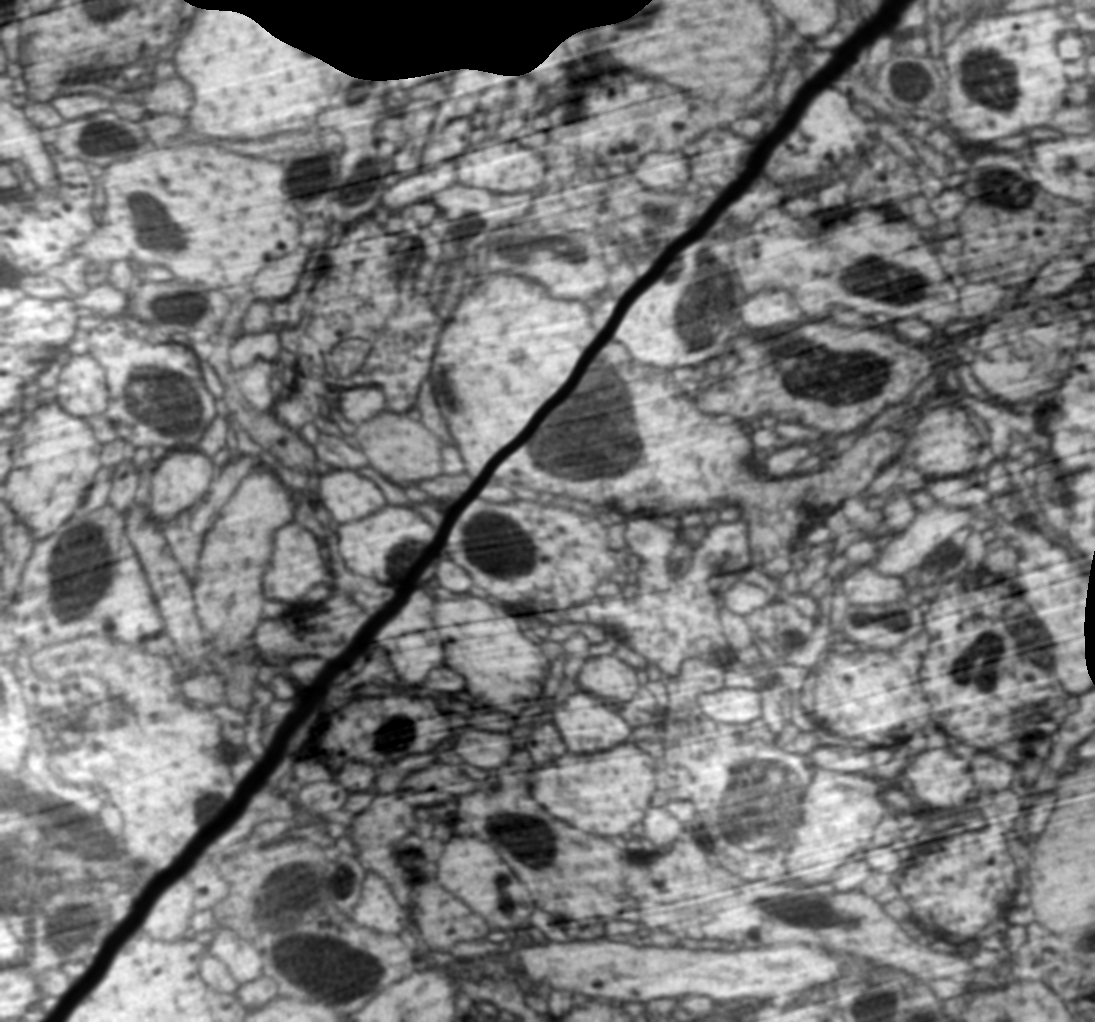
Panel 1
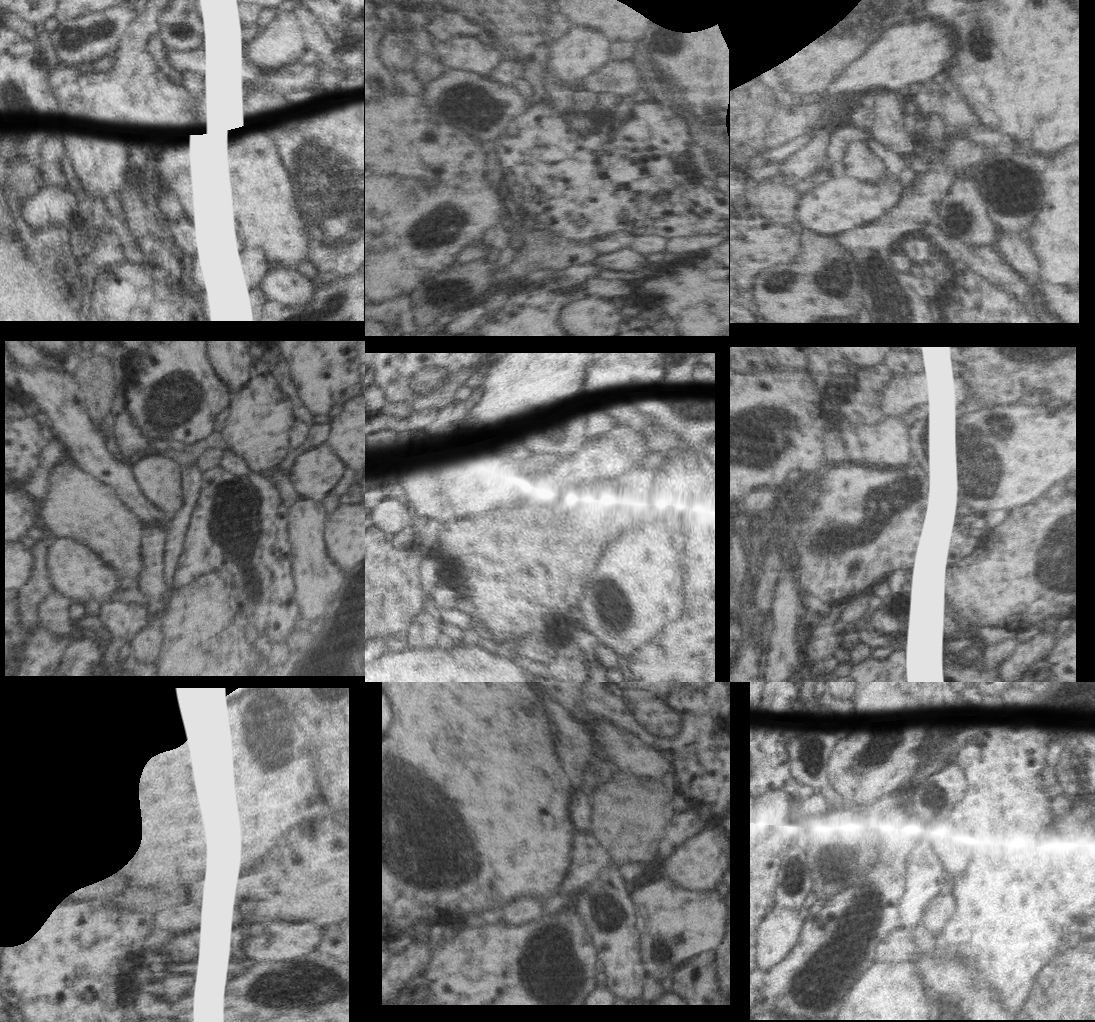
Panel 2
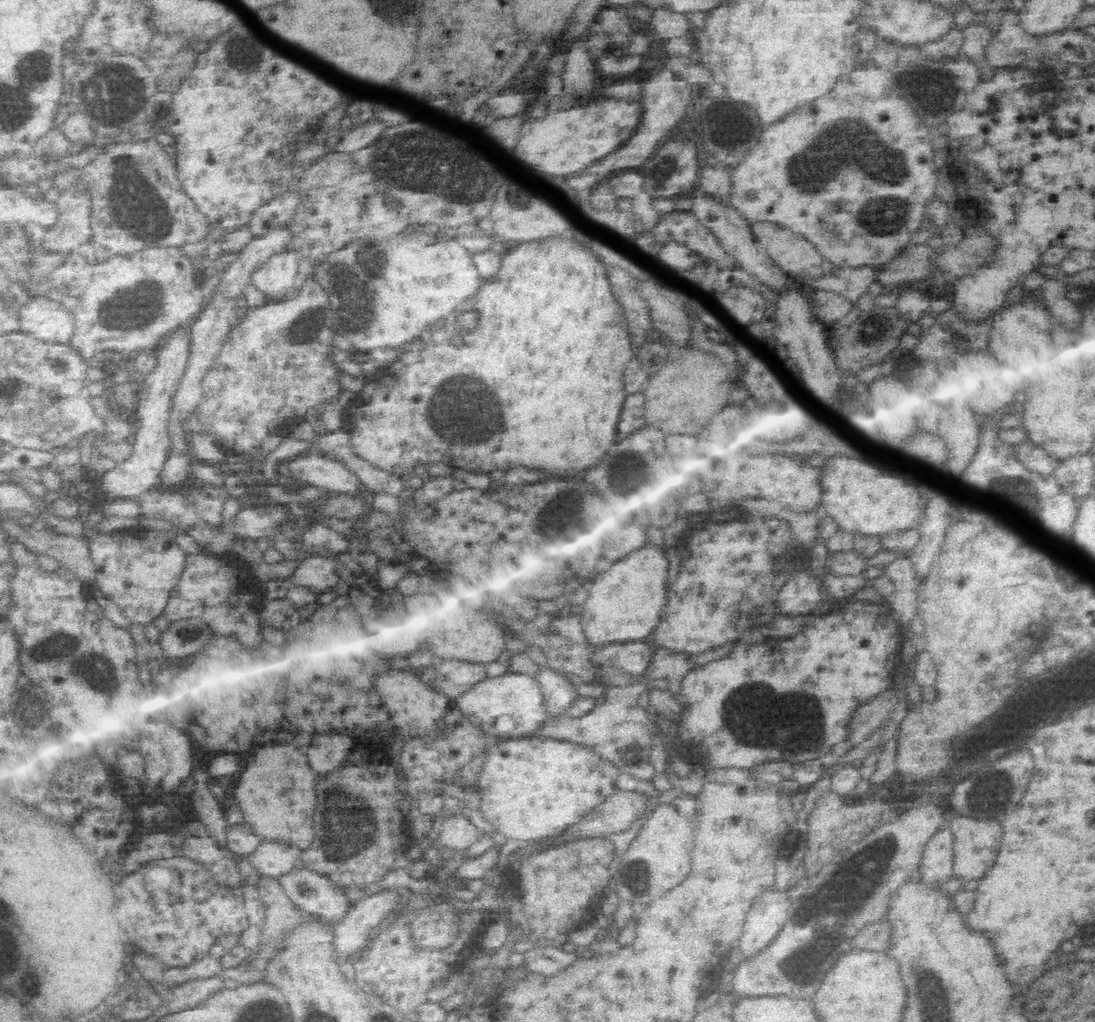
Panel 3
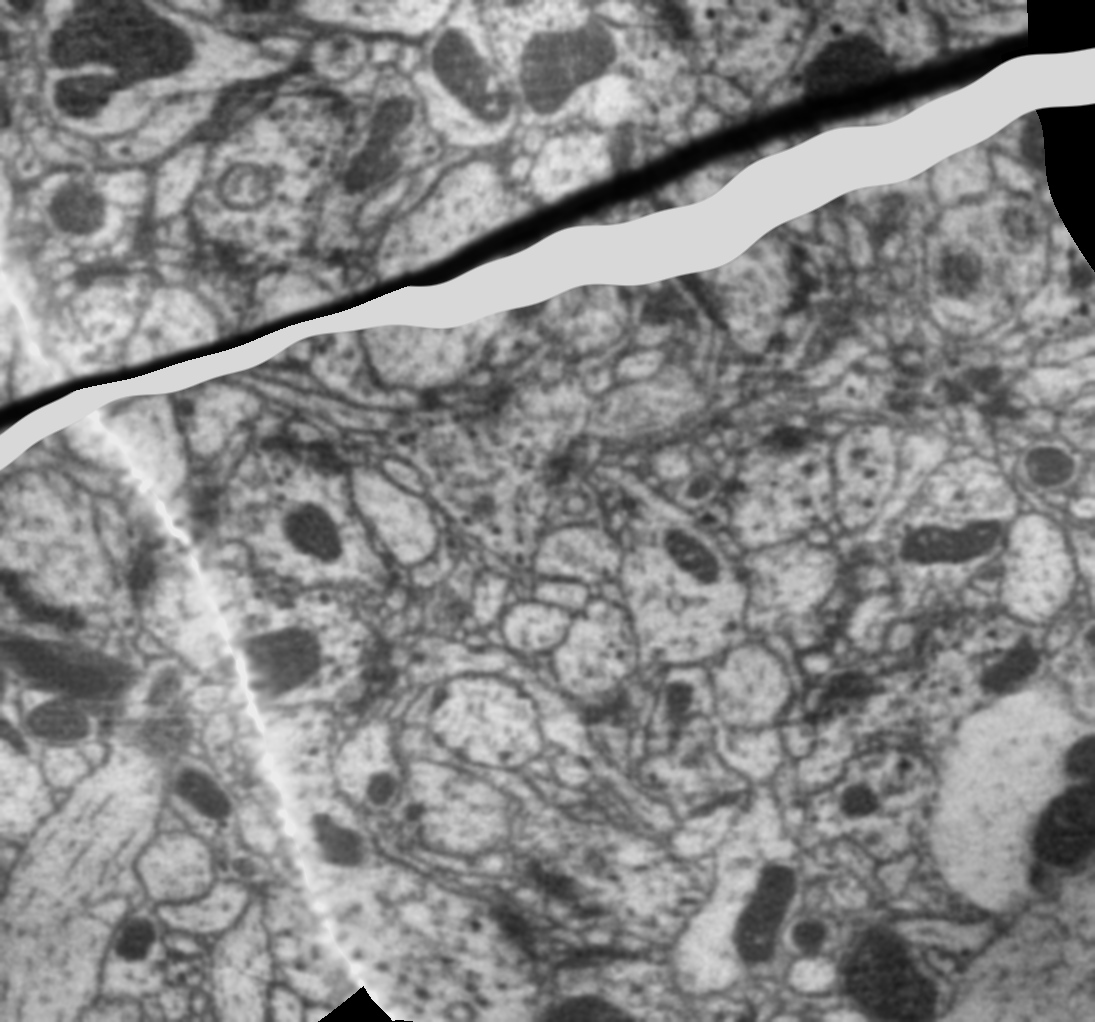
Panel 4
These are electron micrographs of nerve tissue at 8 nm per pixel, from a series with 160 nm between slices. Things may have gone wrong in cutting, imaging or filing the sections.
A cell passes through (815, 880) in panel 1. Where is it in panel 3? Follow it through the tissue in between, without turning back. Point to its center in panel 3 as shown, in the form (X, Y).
(277, 789)

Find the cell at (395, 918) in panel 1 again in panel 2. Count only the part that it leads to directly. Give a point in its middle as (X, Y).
(778, 933)

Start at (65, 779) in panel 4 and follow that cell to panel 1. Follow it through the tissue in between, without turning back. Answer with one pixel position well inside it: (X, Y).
(165, 911)

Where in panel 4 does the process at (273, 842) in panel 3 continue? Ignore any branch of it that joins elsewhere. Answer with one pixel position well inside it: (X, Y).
(755, 754)

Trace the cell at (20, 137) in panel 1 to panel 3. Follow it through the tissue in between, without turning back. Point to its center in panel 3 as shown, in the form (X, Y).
(1055, 2)

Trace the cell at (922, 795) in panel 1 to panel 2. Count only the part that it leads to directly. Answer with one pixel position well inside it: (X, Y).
(96, 148)

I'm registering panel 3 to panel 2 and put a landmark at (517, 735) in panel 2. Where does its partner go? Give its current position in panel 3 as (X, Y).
(594, 336)

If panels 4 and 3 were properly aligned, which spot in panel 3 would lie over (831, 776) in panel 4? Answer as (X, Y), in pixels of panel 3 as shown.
(219, 875)

